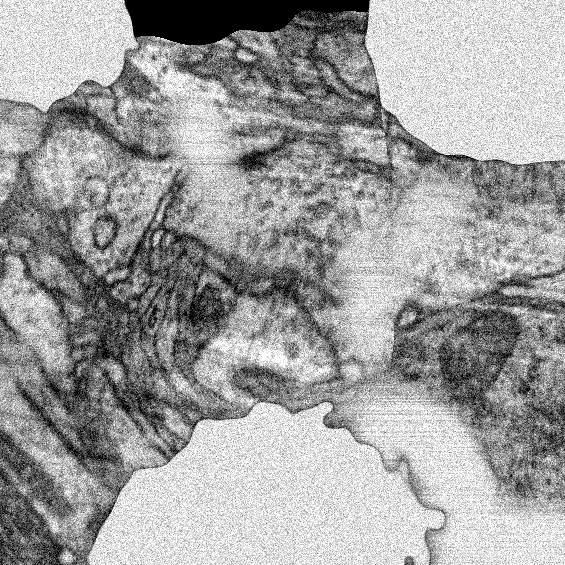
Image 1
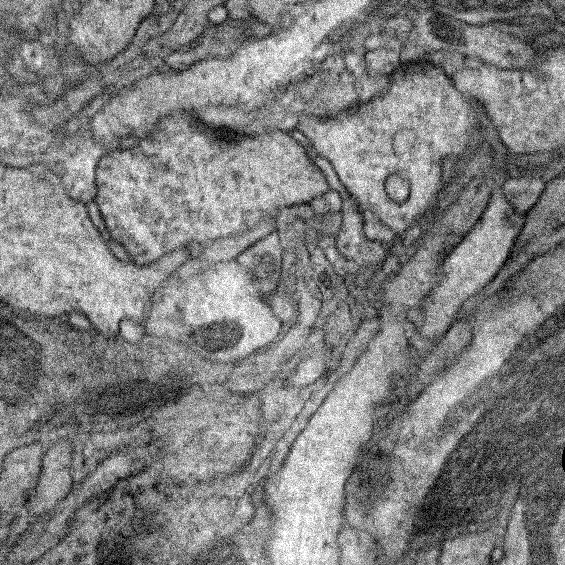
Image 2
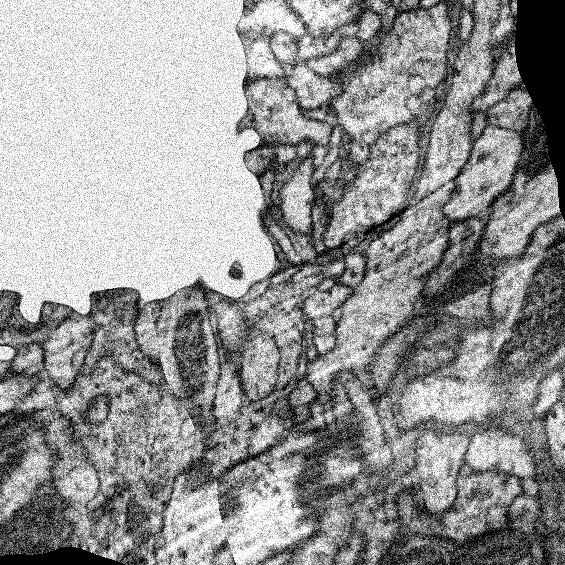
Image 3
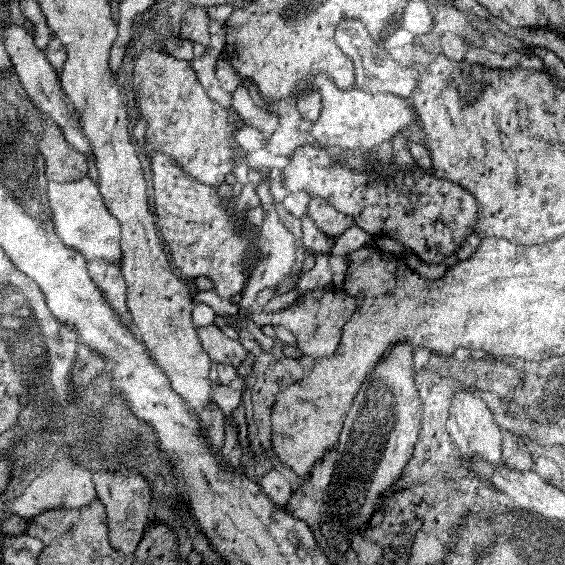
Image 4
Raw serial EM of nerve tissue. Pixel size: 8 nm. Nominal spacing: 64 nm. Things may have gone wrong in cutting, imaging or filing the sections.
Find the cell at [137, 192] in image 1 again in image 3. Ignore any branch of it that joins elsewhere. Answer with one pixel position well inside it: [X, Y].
[410, 61]

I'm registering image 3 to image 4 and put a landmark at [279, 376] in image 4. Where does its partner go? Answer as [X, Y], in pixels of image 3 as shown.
[277, 318]

